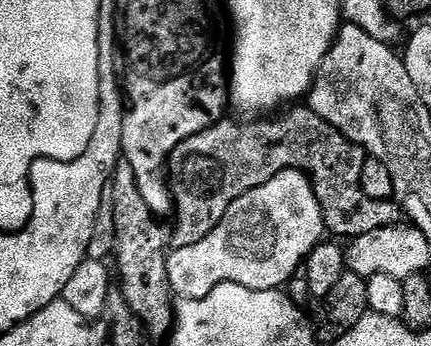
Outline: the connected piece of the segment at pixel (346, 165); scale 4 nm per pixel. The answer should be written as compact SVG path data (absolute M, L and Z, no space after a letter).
M294 105L284 112L277 114L276 119L232 119L228 125L220 121L211 129L202 131L198 136L186 139L178 143L178 147L174 147L168 157L166 180L168 188L172 190L174 222L176 221L176 226L170 229L170 241L176 249L202 243L202 239L206 239L206 235L210 235L210 231L214 231L218 223L222 223L222 215L226 215L235 199L241 198L246 191L268 183L274 175L284 170L298 170L310 177L312 186L315 187L315 197L322 207L324 228L329 234L337 233L344 237L343 239L351 239L366 235L366 231L378 231L382 227L398 225L405 220L404 211L395 200L370 199L370 195L362 191L362 170L368 160L364 149L346 139L337 128L306 105Z

